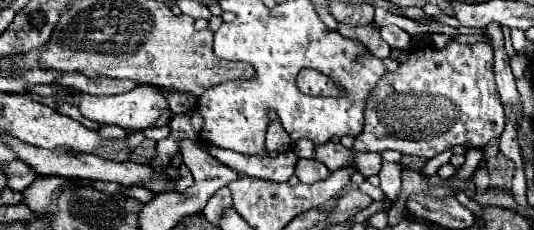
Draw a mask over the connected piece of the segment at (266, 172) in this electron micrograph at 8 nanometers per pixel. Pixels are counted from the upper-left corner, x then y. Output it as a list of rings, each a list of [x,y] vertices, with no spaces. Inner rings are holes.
[[[210,147],[208,153],[238,173],[258,179],[270,179],[276,183],[286,183],[294,175],[294,167],[298,161],[294,151],[284,151],[276,157],[246,157],[238,155],[236,151],[222,151],[218,147]]]

